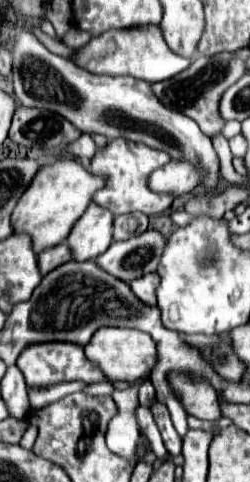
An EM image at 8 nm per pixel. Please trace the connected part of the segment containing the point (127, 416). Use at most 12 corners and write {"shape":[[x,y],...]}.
{"shape":[[138,388],[112,394],[118,412],[106,430],[108,448],[138,464]]}

